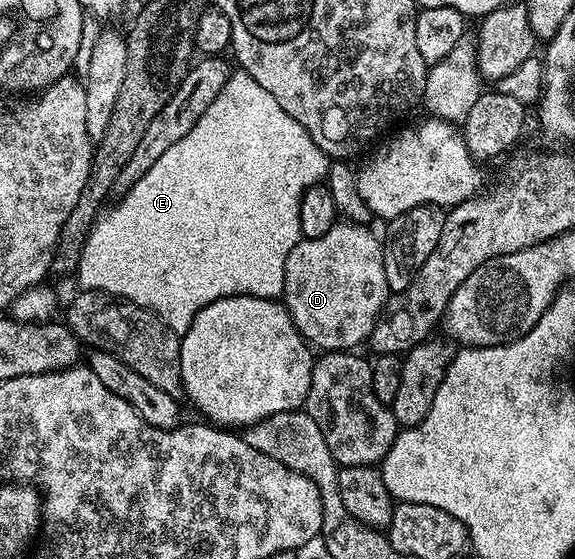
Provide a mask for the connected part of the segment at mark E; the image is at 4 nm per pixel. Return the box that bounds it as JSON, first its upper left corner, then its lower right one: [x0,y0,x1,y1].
[75,70,331,334]

